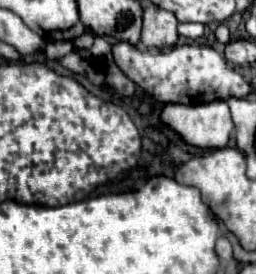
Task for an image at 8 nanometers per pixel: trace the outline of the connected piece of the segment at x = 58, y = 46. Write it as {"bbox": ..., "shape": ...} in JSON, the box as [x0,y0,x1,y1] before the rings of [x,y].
{"bbox":[44,42,72,60],"shape":[[[48,42],[46,44],[46,50],[44,50],[44,54],[46,54],[46,58],[48,60],[60,60],[60,58],[64,58],[66,54],[70,54],[72,52],[72,42]]]}

